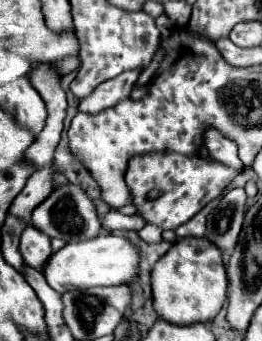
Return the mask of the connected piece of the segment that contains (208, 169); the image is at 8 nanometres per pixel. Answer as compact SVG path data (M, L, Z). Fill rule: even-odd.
M143 153L131 157L125 173L125 181L129 193L133 197L133 205L137 215L145 219L147 225L157 225L161 229L177 229L179 225L187 223L193 215L197 215L207 203L221 197L225 187L237 177L237 173L227 167L219 165L213 157L201 155L179 155L179 153ZM149 189L161 189L163 195L159 199L149 201Z

